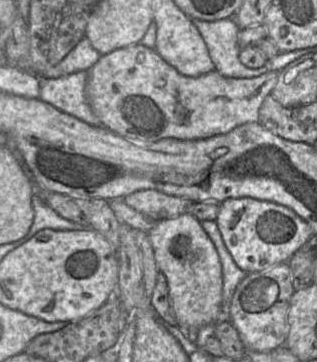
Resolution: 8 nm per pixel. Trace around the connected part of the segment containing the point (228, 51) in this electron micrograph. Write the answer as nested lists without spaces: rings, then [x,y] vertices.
[[[233,18],[217,21],[192,19],[208,48],[215,70],[225,77],[253,78],[268,71],[268,60],[260,68],[248,68],[239,60],[237,36],[240,27]]]

